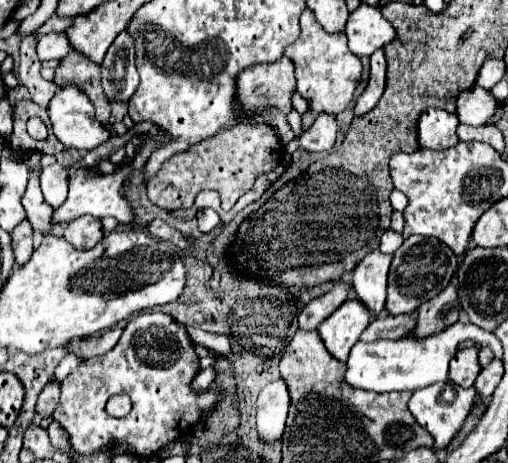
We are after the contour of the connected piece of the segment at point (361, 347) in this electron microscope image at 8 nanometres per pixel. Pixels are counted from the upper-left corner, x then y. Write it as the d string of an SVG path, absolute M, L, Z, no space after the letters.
M456 322L448 326L446 330L428 336L424 340L410 340L410 338L400 338L400 340L378 340L378 342L356 342L352 346L350 358L346 362L346 374L344 380L352 388L362 388L362 390L374 390L374 392L390 392L390 390L418 390L426 388L436 382L446 382L448 380L449 364L454 354L456 346L462 340L476 340L478 346L488 346L490 348L490 332L484 332L482 328L472 326L470 322Z

